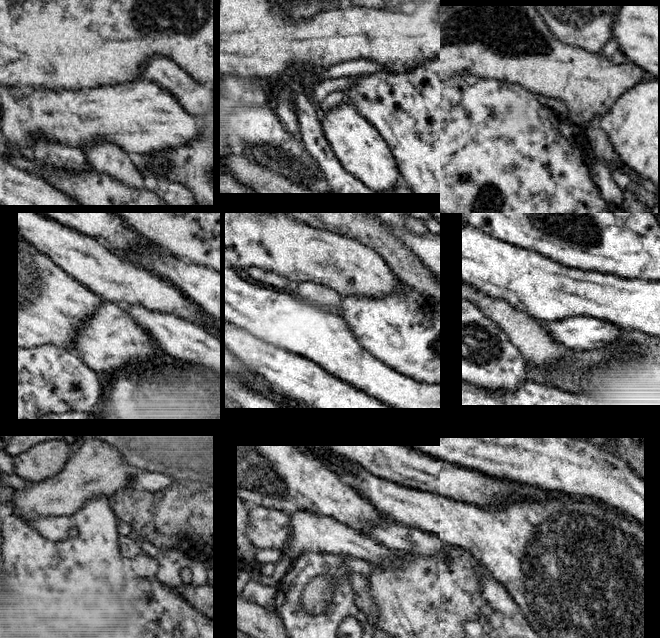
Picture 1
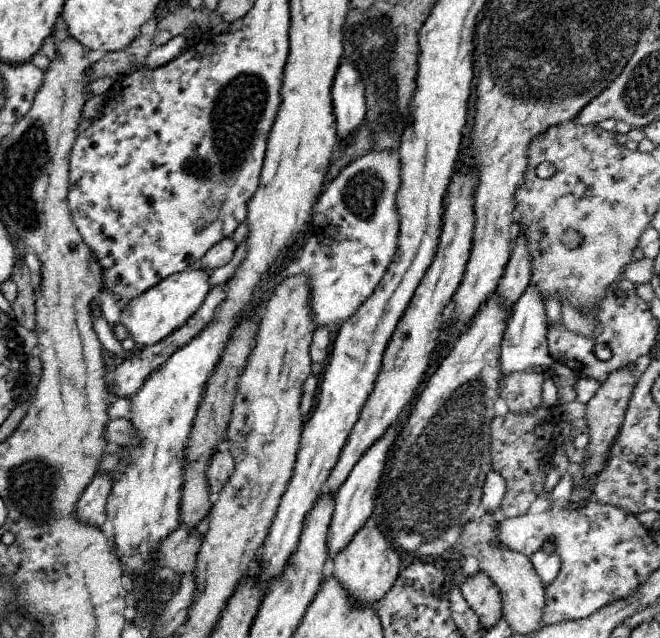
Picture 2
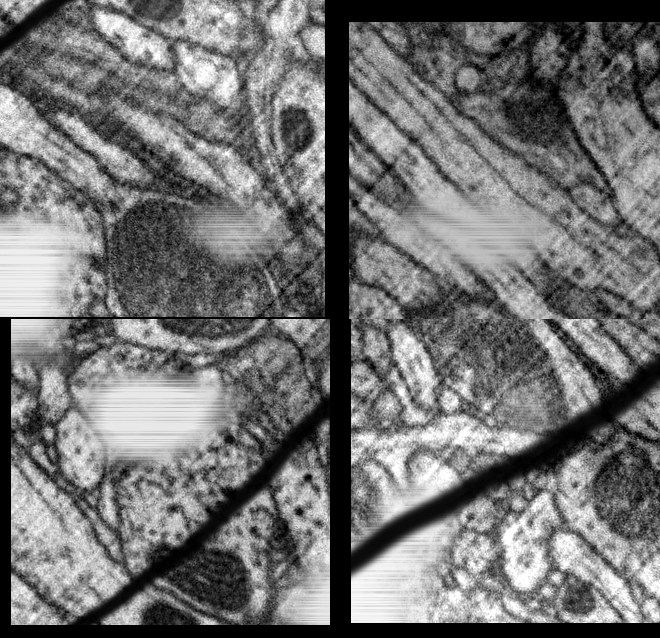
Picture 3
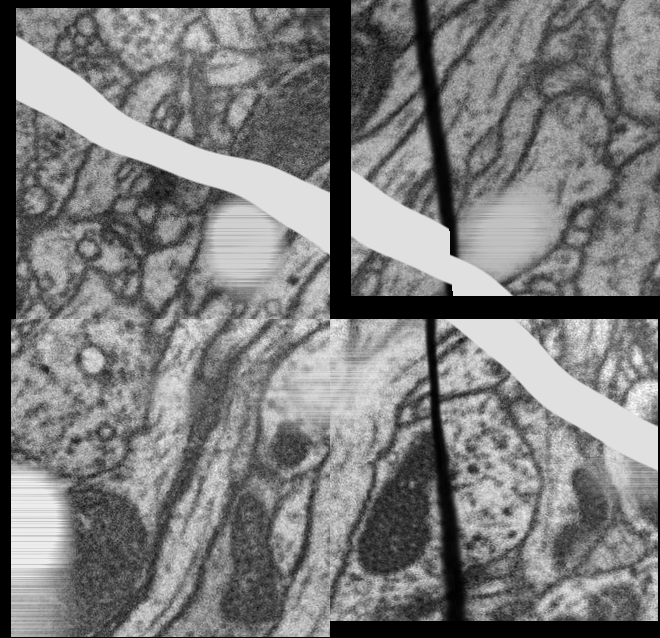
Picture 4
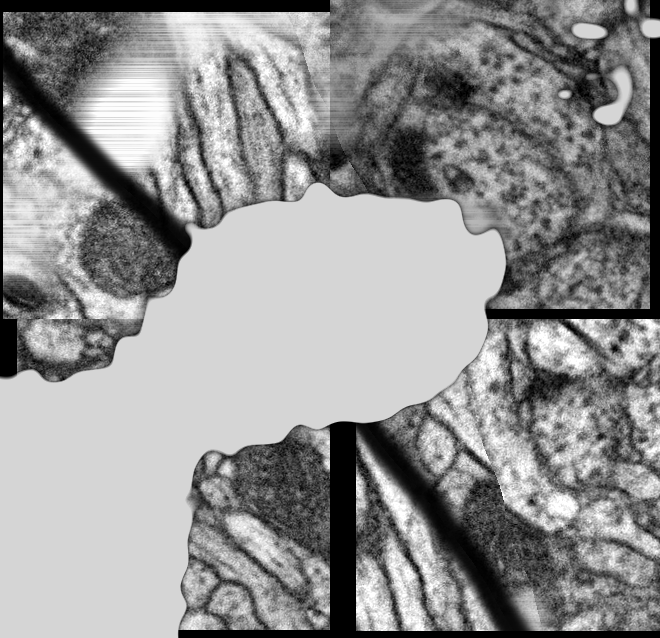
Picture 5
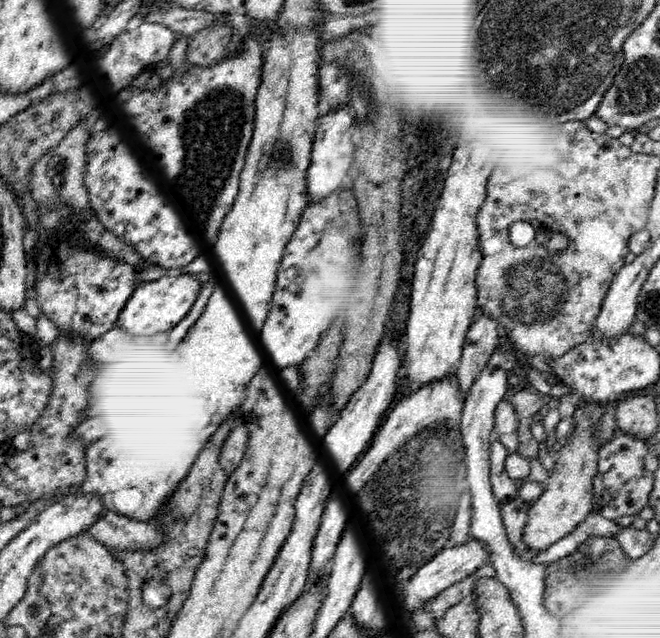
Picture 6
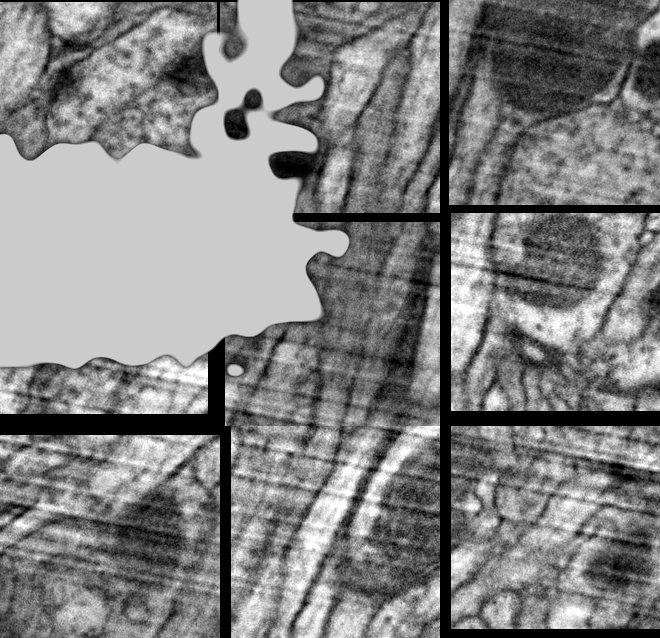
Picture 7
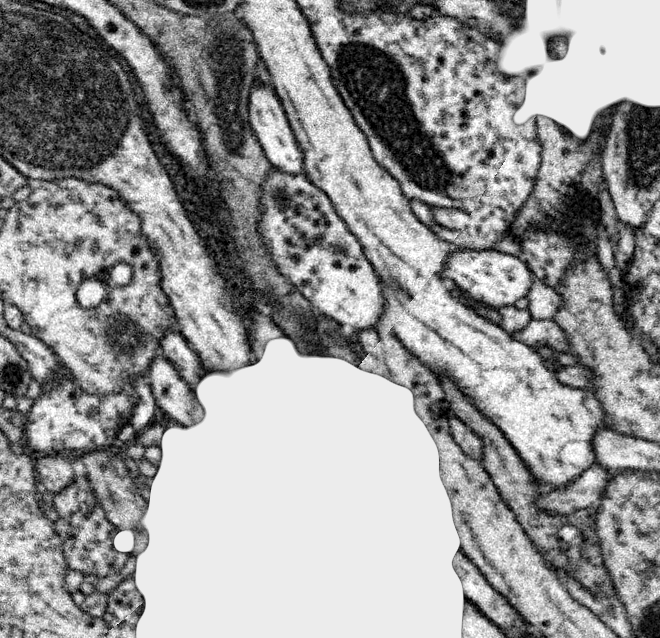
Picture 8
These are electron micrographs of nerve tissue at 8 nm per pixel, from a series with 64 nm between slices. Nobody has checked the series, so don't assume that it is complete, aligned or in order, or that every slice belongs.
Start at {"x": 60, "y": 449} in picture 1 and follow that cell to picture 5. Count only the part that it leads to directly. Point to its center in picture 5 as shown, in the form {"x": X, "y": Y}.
{"x": 193, "y": 583}

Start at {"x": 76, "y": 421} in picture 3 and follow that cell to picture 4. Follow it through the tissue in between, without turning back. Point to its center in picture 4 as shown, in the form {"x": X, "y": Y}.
{"x": 482, "y": 361}

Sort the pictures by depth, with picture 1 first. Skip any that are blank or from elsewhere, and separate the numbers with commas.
1, 2, 4, 8, 6, 3, 7, 5

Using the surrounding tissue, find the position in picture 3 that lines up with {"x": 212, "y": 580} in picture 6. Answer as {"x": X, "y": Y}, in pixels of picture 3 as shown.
{"x": 465, "y": 137}

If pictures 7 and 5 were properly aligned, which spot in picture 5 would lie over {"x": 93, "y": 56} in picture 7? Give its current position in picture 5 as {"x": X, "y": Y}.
{"x": 552, "y": 69}

